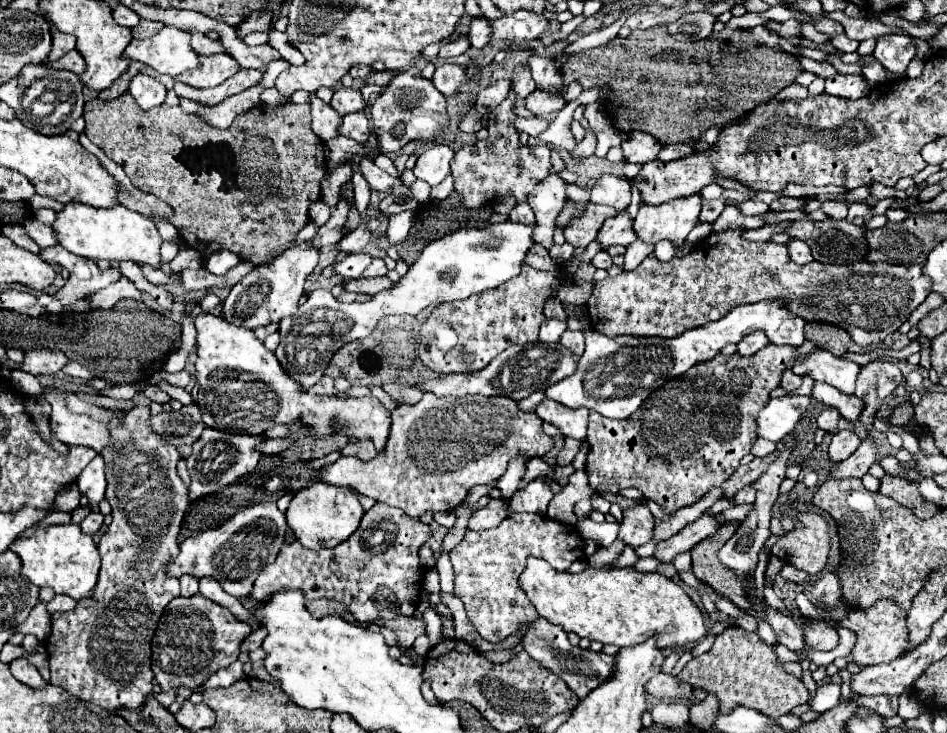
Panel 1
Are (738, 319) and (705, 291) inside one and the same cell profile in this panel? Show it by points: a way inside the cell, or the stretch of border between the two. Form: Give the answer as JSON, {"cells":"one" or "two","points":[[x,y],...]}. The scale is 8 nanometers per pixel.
{"cells":"two","points":[[690,330],[720,320],[723,316],[728,315],[729,312],[732,312],[733,308],[741,307],[745,304],[756,304],[765,300],[773,300]]}

